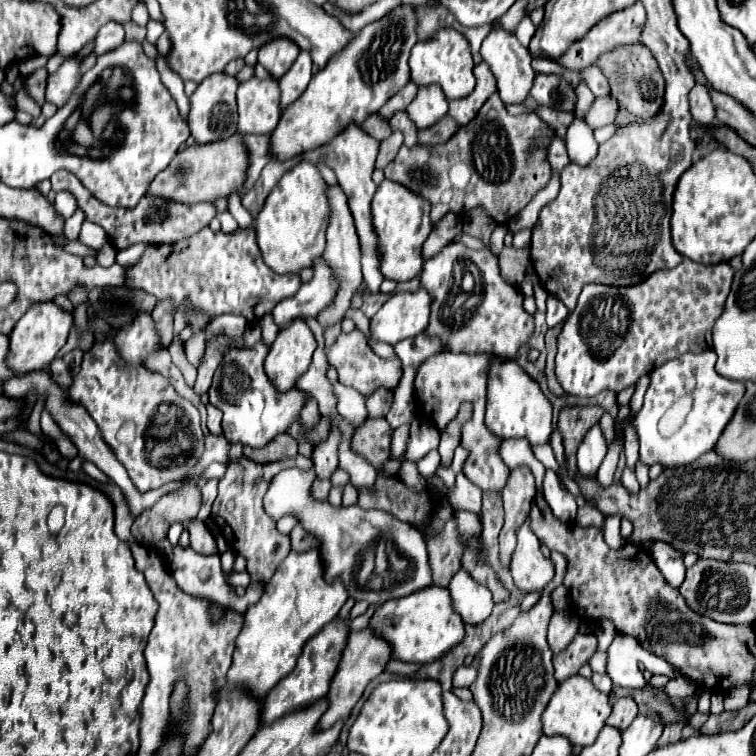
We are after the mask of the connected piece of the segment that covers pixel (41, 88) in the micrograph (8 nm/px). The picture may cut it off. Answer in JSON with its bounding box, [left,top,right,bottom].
[27,69,49,105]

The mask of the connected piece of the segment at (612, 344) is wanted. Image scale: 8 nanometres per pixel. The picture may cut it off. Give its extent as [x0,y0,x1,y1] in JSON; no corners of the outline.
[557,257,733,397]

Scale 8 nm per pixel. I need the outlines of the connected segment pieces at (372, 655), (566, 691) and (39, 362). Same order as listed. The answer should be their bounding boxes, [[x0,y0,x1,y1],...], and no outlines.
[[317,629,391,729],[541,675,611,747],[9,301,73,375]]

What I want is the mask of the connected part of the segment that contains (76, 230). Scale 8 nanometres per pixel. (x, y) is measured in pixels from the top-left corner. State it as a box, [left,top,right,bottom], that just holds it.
[64,210,84,240]

